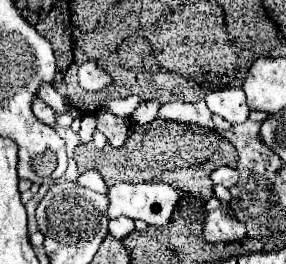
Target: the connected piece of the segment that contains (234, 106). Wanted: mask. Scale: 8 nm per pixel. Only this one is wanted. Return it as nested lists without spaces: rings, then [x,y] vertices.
[[[242,88],[216,90],[206,96],[206,104],[212,114],[222,116],[230,124],[242,124],[250,114],[250,108],[246,104],[246,96],[244,96]]]

